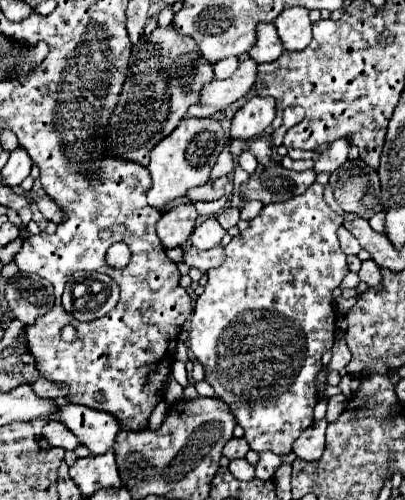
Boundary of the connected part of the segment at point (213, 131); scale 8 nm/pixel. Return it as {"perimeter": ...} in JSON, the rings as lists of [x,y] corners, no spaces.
{"perimeter":[[[190,117],[182,119],[180,125],[174,129],[174,133],[170,133],[170,137],[160,141],[150,151],[148,171],[152,177],[152,185],[146,191],[148,203],[154,209],[166,211],[166,205],[170,201],[184,197],[186,191],[196,185],[204,185],[210,179],[210,171],[220,151],[224,149],[224,145],[226,145],[226,137],[218,119],[212,119],[212,117],[210,119],[190,119]]]}

